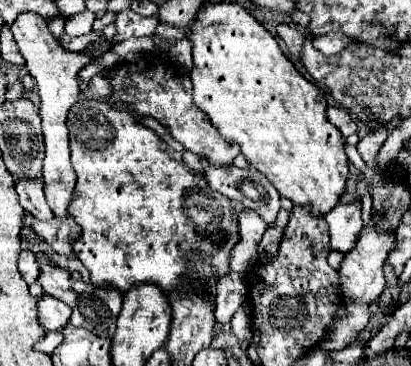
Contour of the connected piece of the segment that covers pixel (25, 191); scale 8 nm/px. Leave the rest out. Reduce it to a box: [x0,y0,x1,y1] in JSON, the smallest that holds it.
[16,178,54,220]

